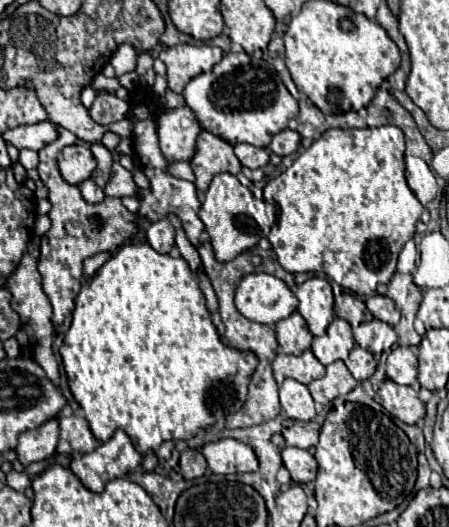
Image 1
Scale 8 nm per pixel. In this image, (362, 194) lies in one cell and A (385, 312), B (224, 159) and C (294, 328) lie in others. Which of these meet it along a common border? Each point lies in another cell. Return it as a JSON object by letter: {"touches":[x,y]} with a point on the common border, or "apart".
{"A":{"touches":[371,295]},"B":"apart","C":"apart"}

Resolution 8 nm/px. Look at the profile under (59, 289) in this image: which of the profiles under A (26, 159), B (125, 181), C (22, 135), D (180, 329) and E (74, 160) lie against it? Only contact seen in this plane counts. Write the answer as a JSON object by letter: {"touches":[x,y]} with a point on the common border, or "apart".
{"A":{"touches":[38,159]},"B":{"touches":[114,197]},"C":{"touches":[51,141]},"D":{"touches":[77,295]},"E":{"touches":[58,166]}}

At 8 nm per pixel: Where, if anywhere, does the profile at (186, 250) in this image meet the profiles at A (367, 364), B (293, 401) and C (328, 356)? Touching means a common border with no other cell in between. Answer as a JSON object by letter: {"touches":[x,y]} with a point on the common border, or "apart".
{"A":"apart","B":"apart","C":"apart"}

